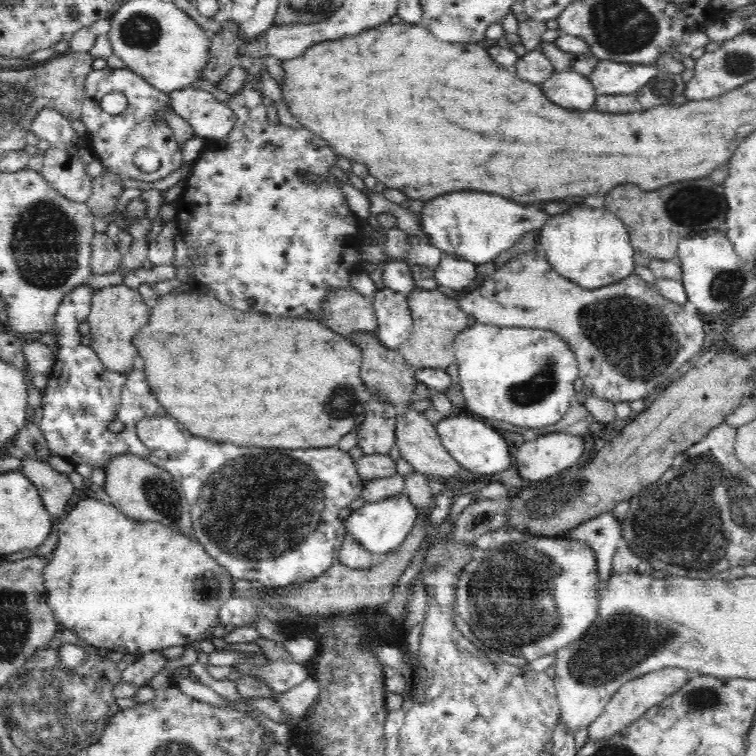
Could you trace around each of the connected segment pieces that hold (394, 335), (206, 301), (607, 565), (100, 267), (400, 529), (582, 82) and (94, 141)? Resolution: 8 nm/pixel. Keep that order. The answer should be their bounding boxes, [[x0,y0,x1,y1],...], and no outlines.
[[374,287,413,349],[133,282,372,448],[550,510,624,582],[91,233,122,274],[343,494,417,556],[540,71,596,110],[80,67,183,182]]

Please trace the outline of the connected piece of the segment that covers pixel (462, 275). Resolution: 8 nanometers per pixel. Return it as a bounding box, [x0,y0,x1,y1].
[434,255,478,291]

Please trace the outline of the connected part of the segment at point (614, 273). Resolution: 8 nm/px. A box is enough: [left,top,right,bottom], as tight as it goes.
[535,206,637,289]

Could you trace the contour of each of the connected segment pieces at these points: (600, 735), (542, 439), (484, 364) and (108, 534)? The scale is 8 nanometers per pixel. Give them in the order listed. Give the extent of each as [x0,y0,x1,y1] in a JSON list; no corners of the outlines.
[[588,667,691,741],[516,429,586,485],[453,323,581,429],[44,493,234,656]]

